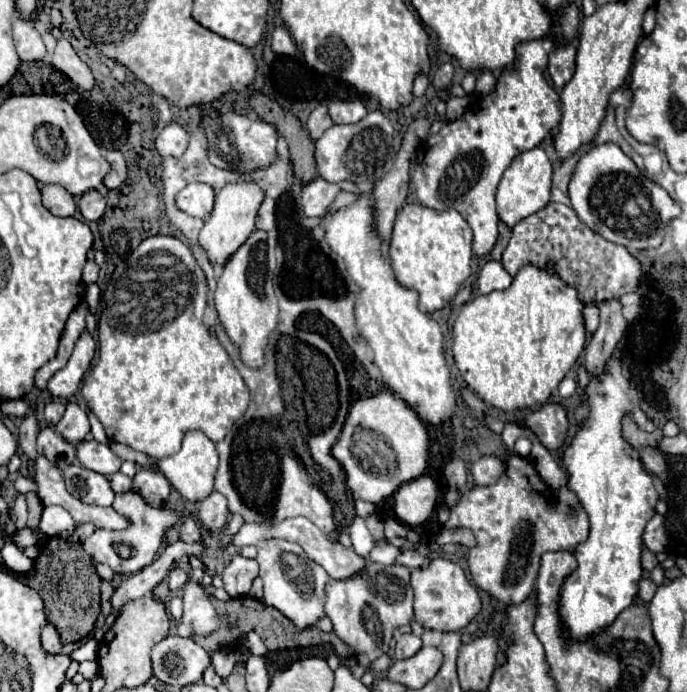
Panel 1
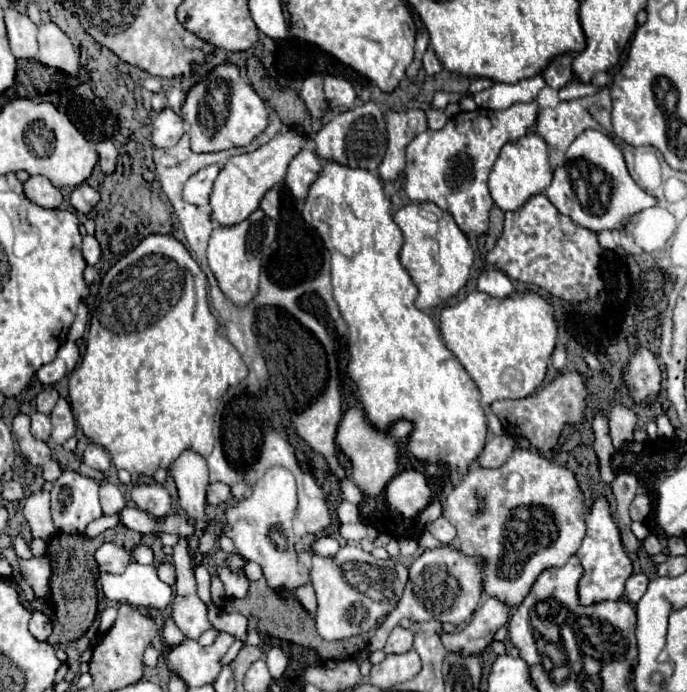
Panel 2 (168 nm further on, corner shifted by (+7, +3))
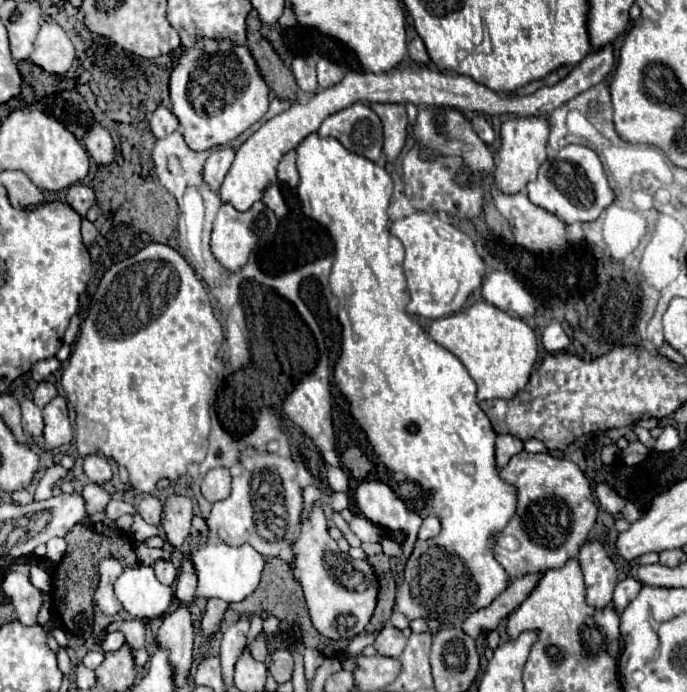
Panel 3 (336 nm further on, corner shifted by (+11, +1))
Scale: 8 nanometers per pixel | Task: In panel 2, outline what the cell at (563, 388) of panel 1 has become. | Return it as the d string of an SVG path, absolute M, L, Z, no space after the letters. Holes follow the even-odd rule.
M556 345L556 349L554 349L554 353L552 353L552 365L558 369L558 371L562 371L564 369L564 365L566 365L566 347L564 345Z

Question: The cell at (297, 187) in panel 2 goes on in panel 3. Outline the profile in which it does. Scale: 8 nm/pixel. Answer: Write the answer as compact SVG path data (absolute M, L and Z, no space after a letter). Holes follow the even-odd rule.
M290 151L282 157L282 161L278 165L278 179L282 183L288 183L290 187L300 185L300 177L298 177L298 169L296 169L296 151Z

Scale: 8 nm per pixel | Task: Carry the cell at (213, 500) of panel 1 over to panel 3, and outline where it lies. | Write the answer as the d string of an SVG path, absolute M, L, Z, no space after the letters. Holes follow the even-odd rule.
M212 469L212 471L208 471L206 477L204 477L204 481L202 481L202 487L200 489L202 489L202 495L210 503L228 499L228 495L232 491L230 471L228 469Z

